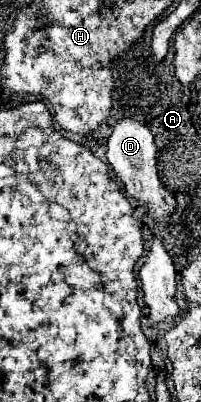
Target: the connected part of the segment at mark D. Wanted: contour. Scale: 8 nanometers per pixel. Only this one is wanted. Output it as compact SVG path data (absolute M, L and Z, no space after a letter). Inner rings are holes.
M124 111L124 115L112 127L106 157L108 157L108 163L112 165L116 177L124 183L126 195L136 199L136 201L142 201L140 205L148 207L148 215L152 219L168 223L168 219L170 219L170 215L172 215L172 211L176 207L176 201L174 201L174 195L168 193L166 187L158 179L156 145L154 145L154 135L150 133L150 129L142 121L134 119L132 115L128 115Z

